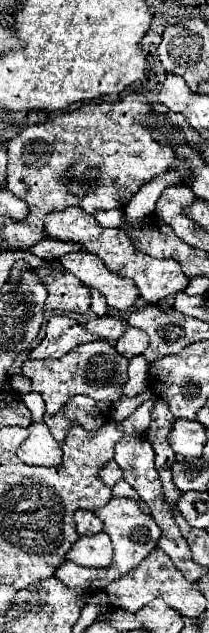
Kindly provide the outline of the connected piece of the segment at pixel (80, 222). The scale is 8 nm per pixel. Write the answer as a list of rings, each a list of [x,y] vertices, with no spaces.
[[[67,207],[65,211],[53,211],[53,213],[45,215],[43,225],[45,225],[47,237],[59,239],[59,241],[81,243],[89,253],[99,255],[111,273],[119,273],[123,277],[133,279],[141,297],[149,303],[159,303],[161,299],[167,299],[167,297],[175,295],[177,291],[183,291],[189,283],[189,279],[183,275],[183,271],[175,259],[155,259],[155,257],[149,257],[149,255],[137,251],[135,247],[131,247],[133,243],[129,241],[125,231],[101,227],[95,221],[95,217],[87,215],[81,207]]]

